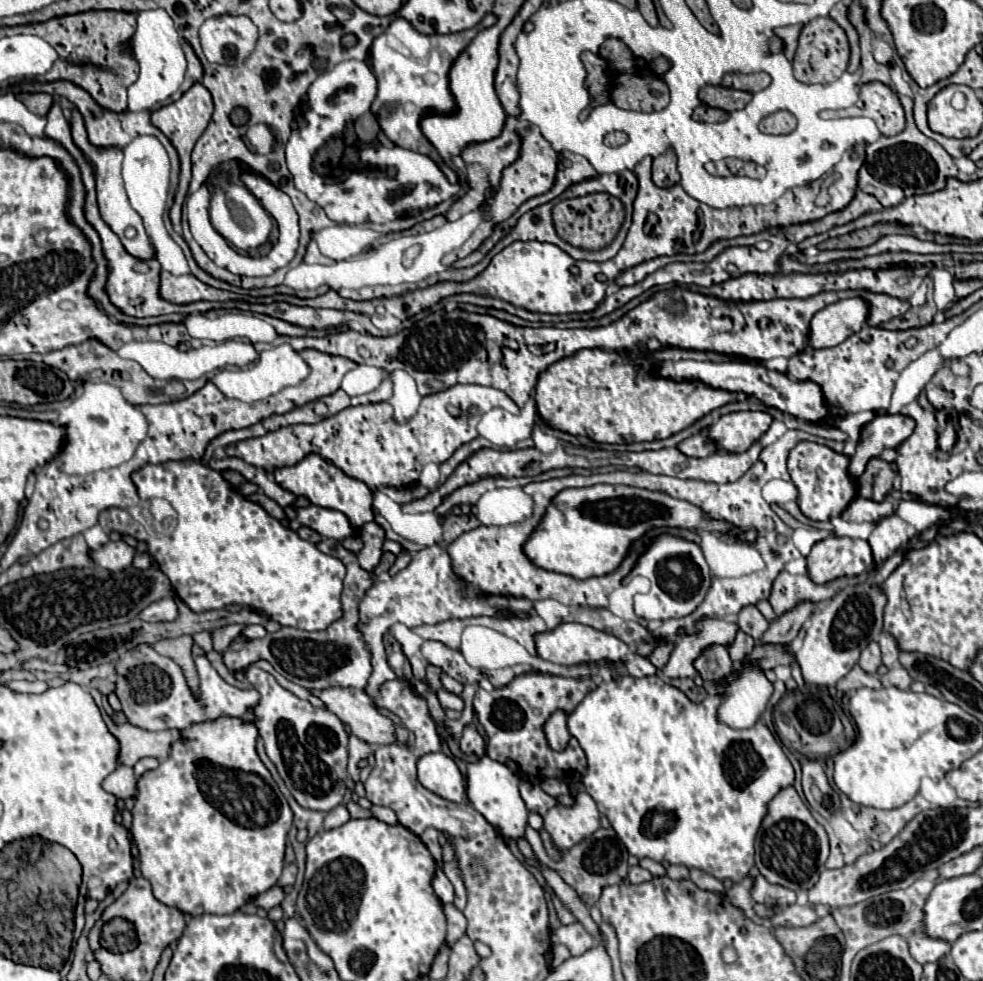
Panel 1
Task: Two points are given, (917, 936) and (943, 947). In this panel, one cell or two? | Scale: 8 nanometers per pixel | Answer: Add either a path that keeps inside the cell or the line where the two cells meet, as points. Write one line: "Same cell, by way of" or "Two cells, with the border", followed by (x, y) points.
Same cell, by way of (929, 944)

